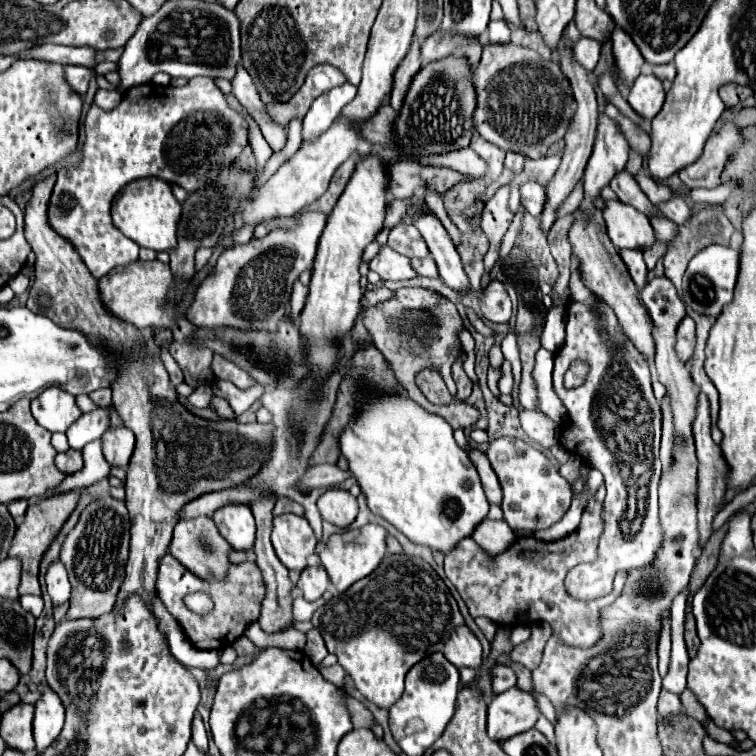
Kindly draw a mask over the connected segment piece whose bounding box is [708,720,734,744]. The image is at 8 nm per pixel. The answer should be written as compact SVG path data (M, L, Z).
M708 720L708 734L714 738L714 740L718 740L718 742L722 742L722 744L730 744L734 738L732 738L732 734L728 732L728 730L724 730L724 728L718 728L712 720Z

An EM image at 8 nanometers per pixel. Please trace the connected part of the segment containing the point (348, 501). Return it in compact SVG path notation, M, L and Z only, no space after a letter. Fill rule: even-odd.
M332 488L318 498L318 510L326 522L338 528L348 528L358 514L358 504L356 498L350 496L346 490Z

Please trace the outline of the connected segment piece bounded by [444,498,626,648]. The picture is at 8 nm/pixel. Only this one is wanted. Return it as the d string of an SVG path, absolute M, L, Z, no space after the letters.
M592 498L582 514L578 530L574 530L570 536L556 542L542 542L534 536L518 538L508 550L496 554L494 558L488 558L488 554L472 538L464 538L444 558L444 572L466 602L472 618L486 616L500 626L548 622L554 634L558 634L566 644L590 648L596 644L596 640L600 640L602 634L598 614L604 606L608 606L620 596L626 582L626 572L616 574L614 590L608 596L592 602L574 600L564 588L564 576L576 564L588 562L590 556L598 556L596 548L600 532L602 504Z

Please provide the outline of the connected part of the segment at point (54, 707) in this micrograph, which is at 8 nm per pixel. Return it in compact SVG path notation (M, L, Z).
M46 686L40 700L36 702L34 712L34 740L36 740L36 752L42 754L48 744L52 744L64 724L64 706L62 700L56 696L56 692L50 692Z

